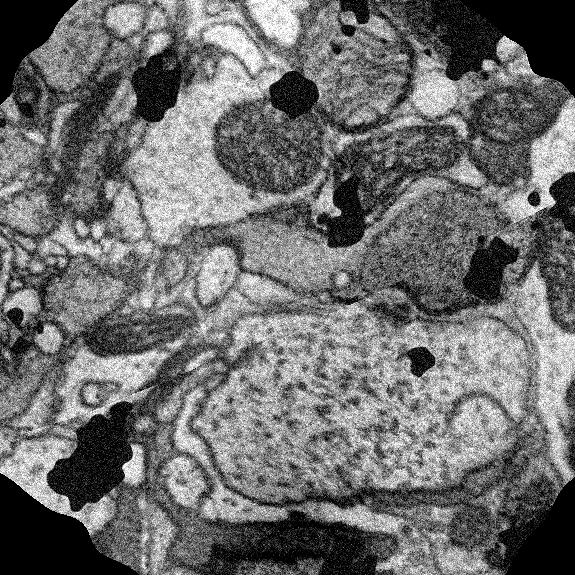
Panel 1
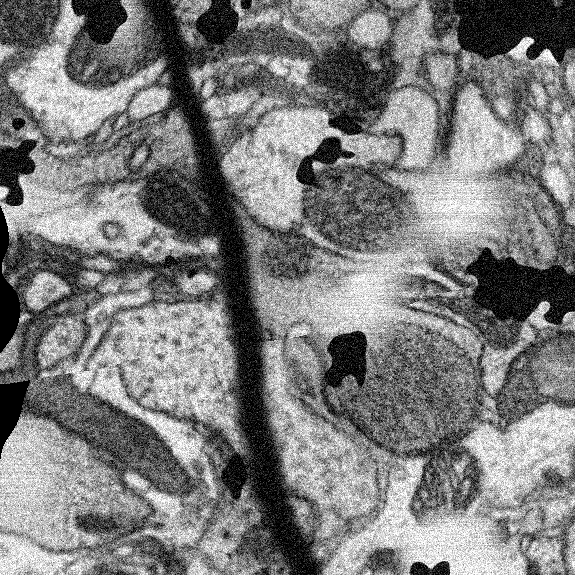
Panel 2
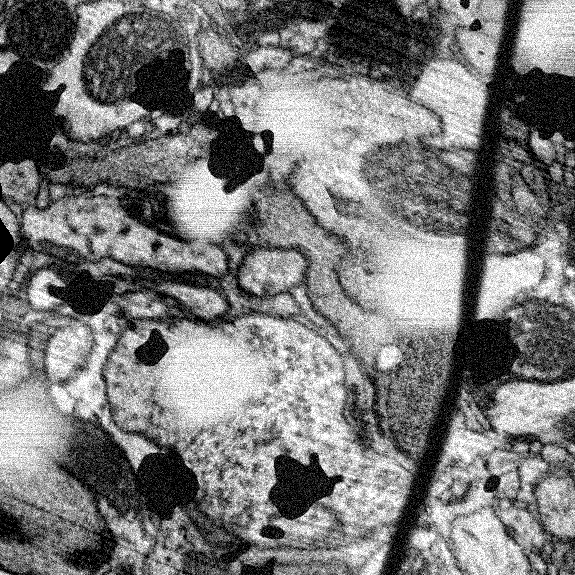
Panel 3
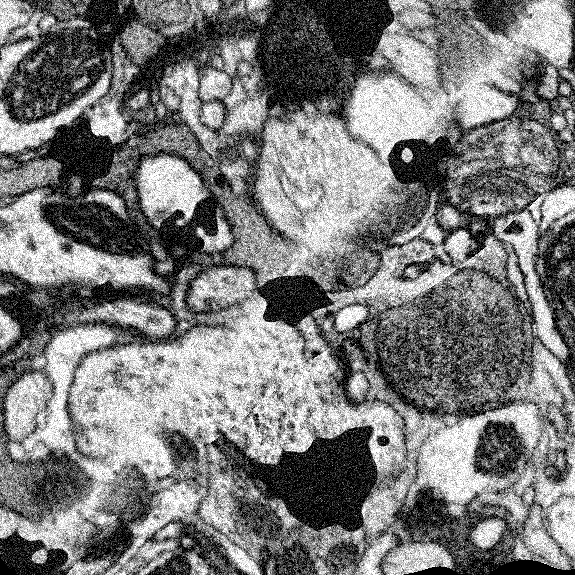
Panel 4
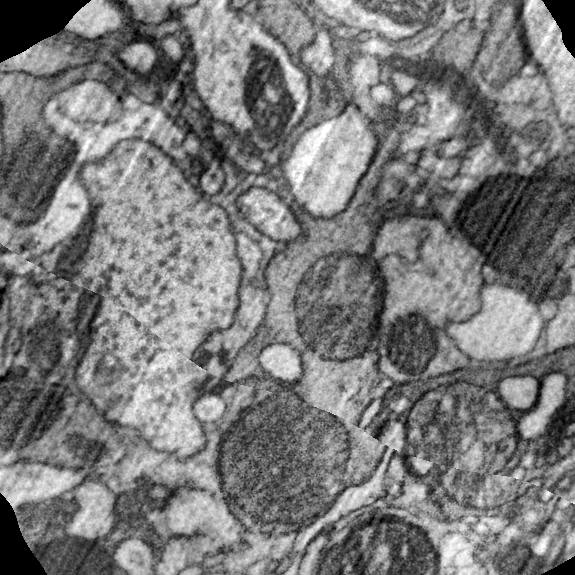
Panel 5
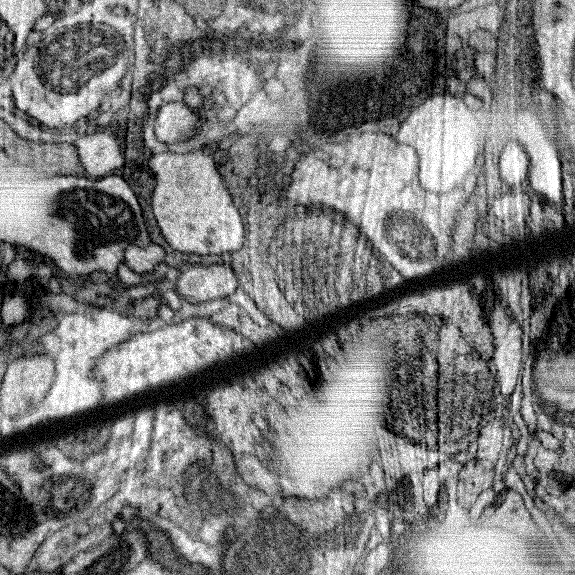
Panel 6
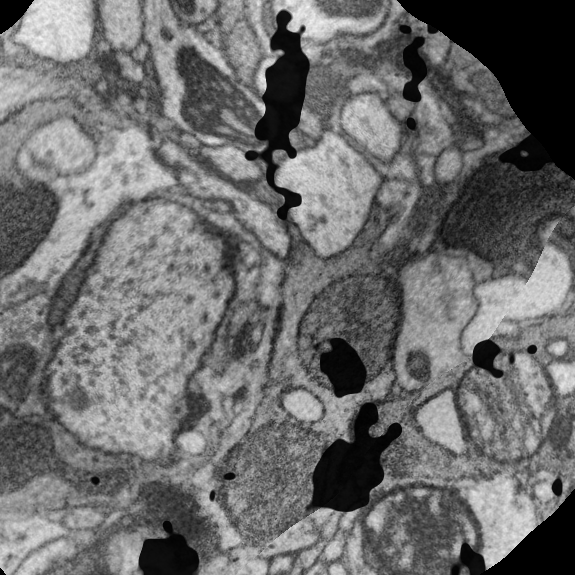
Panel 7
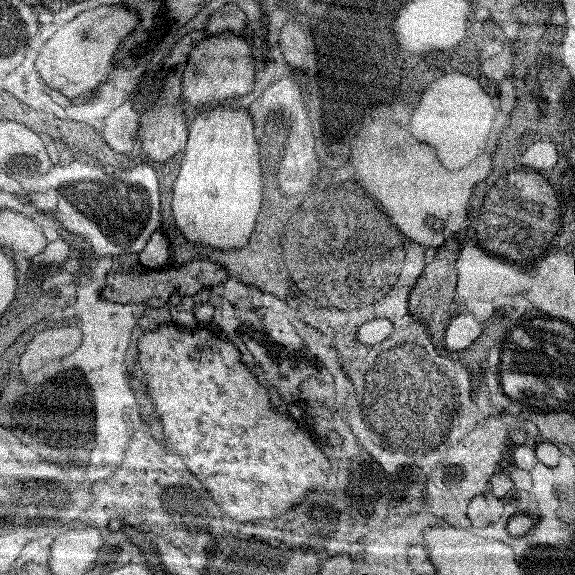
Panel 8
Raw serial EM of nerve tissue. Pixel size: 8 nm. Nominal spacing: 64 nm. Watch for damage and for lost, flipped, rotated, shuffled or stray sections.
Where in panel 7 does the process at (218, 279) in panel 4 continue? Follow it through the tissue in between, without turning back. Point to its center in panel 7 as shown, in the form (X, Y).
(261, 220)

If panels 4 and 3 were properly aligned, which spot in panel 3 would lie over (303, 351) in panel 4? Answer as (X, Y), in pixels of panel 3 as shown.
(341, 384)

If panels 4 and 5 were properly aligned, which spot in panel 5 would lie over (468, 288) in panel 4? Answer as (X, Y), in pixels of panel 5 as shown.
(332, 454)

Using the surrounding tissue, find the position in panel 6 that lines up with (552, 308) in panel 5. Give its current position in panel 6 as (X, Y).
(452, 80)

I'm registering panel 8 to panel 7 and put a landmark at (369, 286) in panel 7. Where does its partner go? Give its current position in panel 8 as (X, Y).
(316, 212)

